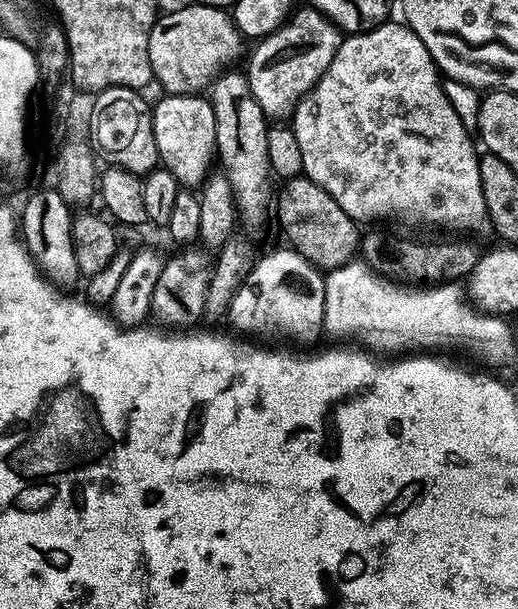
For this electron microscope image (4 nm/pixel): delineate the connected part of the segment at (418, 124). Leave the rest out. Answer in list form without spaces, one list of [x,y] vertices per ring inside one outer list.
[[[404,23],[393,24],[346,36],[317,86],[298,101],[291,124],[303,154],[304,176],[319,183],[358,223],[392,213],[410,213],[457,229],[484,226],[487,214],[479,179],[479,149],[471,130],[463,127],[463,119],[455,115],[455,107],[451,107],[441,86],[439,66],[427,47],[423,47],[423,39]]]

